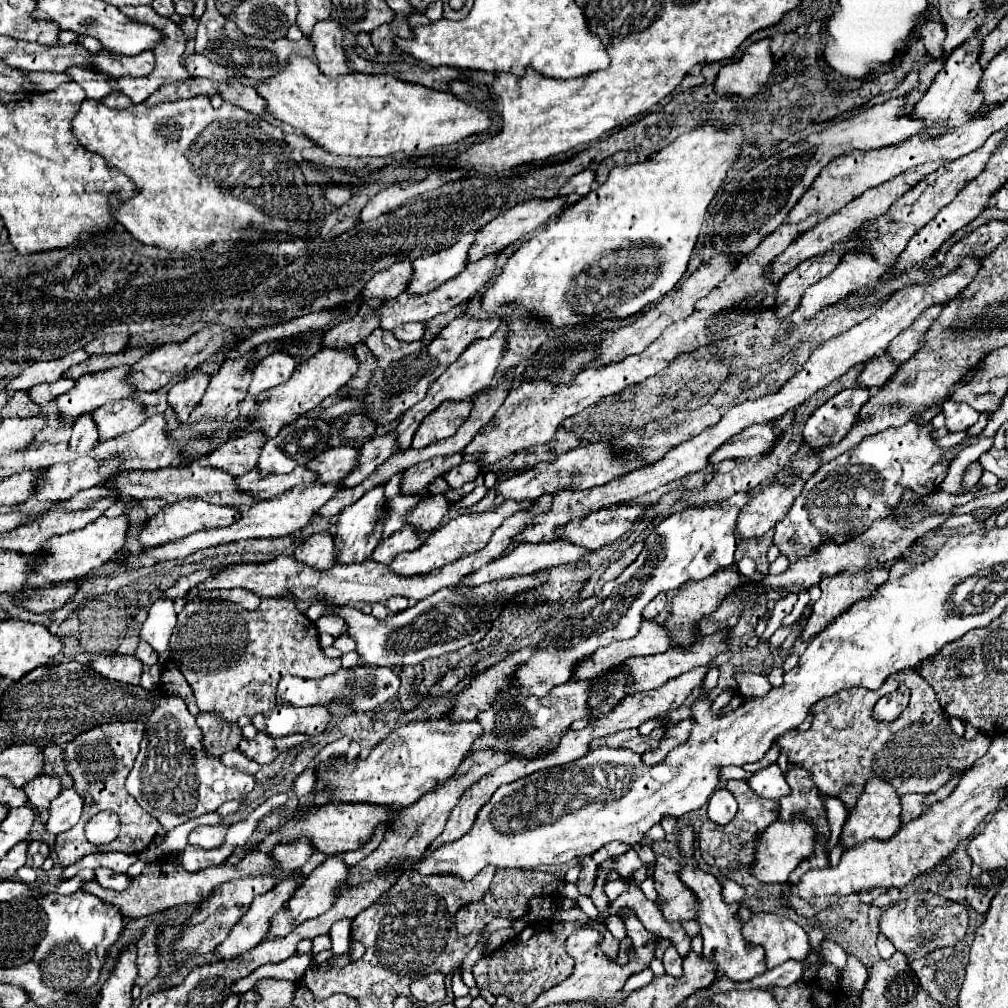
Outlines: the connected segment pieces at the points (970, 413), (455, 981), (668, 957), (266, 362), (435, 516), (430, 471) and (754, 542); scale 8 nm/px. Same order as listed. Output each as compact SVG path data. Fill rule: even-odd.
M944 402L942 412L946 416L946 428L948 432L960 432L966 430L970 426L974 426L978 422L978 412L972 410L972 406L964 404L964 402Z
M461 967L454 969L454 976L452 979L452 987L453 993L455 997L462 997L467 994L468 987L463 981L461 977Z
M668 946L666 948L662 962L664 962L666 974L670 974L674 978L680 978L680 974L682 974L682 958L680 958L680 954L676 954L676 948L674 946Z
M274 352L268 358L264 358L252 372L252 382L248 388L248 394L256 396L268 388L274 388L278 384L288 382L296 368L296 360L286 352Z
M430 494L412 508L412 512L406 516L406 524L420 532L432 532L448 514L448 506L450 502L446 500L446 496Z
M436 456L430 460L424 460L404 472L404 482L402 482L402 494L416 494L424 490L430 482L434 482L448 464L448 456Z
M770 532L764 538L752 538L752 540L738 538L736 540L736 562L740 558L748 556L756 562L756 572L766 574L768 572L768 562L766 562L766 554L764 554L764 544L768 542L768 538L770 538ZM760 542L762 542L762 548L760 548Z

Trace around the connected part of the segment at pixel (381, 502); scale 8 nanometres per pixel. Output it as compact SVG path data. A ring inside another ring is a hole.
M384 484L368 490L368 494L364 494L360 498L360 502L348 506L348 510L344 510L336 520L336 542L338 542L338 558L336 564L352 564L352 562L362 562L368 560L374 552L374 546L380 542L382 536L382 528L386 522L386 496L384 496Z

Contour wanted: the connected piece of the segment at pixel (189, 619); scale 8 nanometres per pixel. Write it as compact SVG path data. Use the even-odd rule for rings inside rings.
M194 596L180 610L168 648L170 660L176 662L192 686L200 712L216 712L226 722L236 722L240 716L254 716L258 712L272 710L272 706L276 706L276 686L284 674L300 678L324 678L340 670L340 660L326 658L324 650L320 648L316 626L302 612L298 612L294 602L286 602L284 598L262 600L256 610L248 612L232 602L204 600Z

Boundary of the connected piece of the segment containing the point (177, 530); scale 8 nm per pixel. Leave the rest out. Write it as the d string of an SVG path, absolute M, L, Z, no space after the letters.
M200 498L172 502L172 504L166 504L158 514L154 514L152 520L148 518L146 526L142 528L142 532L138 536L138 542L144 548L162 546L168 540L178 540L178 538L184 538L184 536L194 534L198 530L212 530L212 528L220 528L220 526L230 526L238 520L238 516L240 516L240 512L236 514L236 510L230 506L212 506Z

